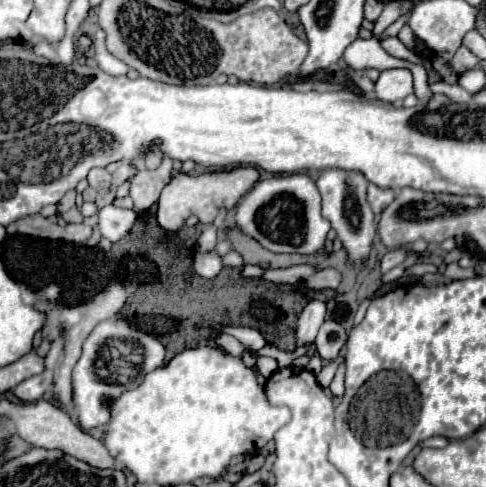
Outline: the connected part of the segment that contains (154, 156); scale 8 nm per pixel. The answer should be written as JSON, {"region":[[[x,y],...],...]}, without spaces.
{"region":[[[152,144],[150,152],[146,154],[146,168],[158,168],[162,162],[162,150],[160,144]]]}

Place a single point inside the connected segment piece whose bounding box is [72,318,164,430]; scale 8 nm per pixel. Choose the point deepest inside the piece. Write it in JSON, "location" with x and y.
{"location":[115,356]}

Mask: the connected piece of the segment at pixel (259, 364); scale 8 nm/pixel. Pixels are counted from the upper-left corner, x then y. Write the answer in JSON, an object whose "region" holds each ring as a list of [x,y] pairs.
{"region":[[[256,356],[256,370],[262,372],[262,376],[270,378],[278,366],[276,366],[276,360],[274,358],[268,358],[268,356]]]}

